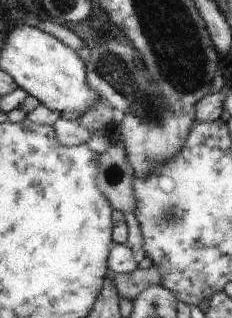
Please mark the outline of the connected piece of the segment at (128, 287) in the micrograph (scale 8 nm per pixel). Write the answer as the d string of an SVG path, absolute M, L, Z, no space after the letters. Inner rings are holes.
M154 263L147 269L139 268L128 274L117 273L114 275L114 281L116 281L118 295L130 299L130 301L144 289L152 285L161 285L160 271L158 271L158 265L154 265Z

